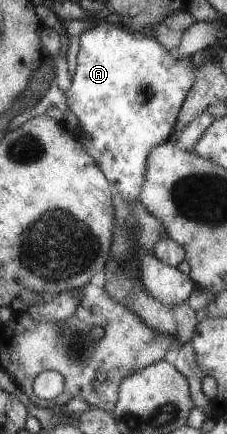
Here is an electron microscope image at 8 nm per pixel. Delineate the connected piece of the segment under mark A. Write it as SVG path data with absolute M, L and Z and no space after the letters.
M106 20L92 23L92 28L83 28L78 45L74 74L70 86L63 91L66 106L76 117L75 135L82 138L81 147L105 176L113 194L120 194L126 204L134 204L139 200L146 156L154 146L168 140L182 101L192 86L195 70L190 66L189 56L176 58L174 50L166 50L156 37L128 32Z

